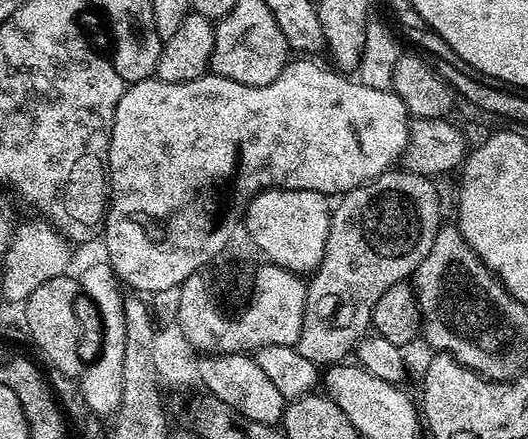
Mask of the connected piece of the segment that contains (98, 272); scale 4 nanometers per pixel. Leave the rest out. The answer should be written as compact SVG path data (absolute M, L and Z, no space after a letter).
M100 260L89 265L77 278L80 284L80 291L95 304L99 316L101 318L101 324L103 326L103 342L101 344L101 350L99 356L95 362L91 363L84 369L81 381L81 394L86 404L92 409L91 412L94 415L106 418L105 416L111 414L114 415L120 406L120 400L122 398L122 365L125 360L125 312L124 312L124 293L118 278L115 275L115 270L112 269L109 262Z

